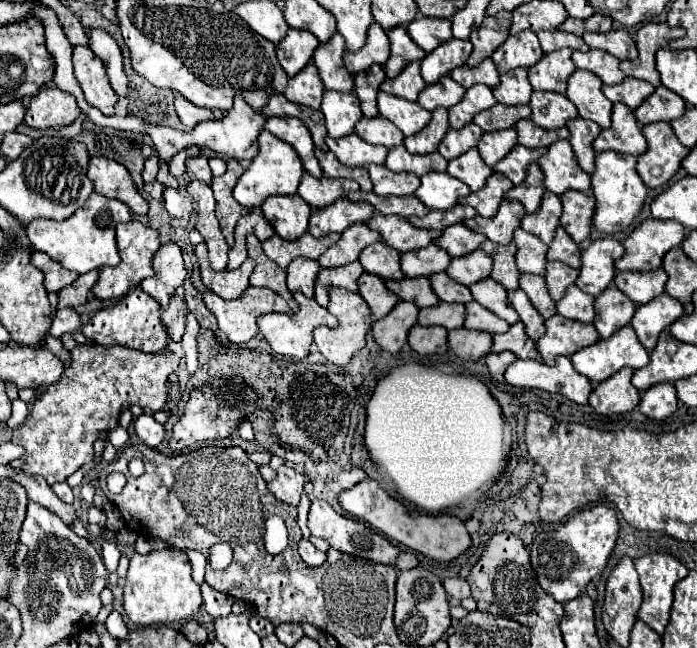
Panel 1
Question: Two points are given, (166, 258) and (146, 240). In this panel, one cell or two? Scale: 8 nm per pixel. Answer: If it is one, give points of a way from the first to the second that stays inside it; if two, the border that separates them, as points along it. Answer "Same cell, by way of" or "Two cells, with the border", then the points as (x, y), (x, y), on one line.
Two cells, with the border (140, 286), (145, 278), (154, 276), (153, 258), (156, 256), (157, 250), (162, 246), (163, 241)

